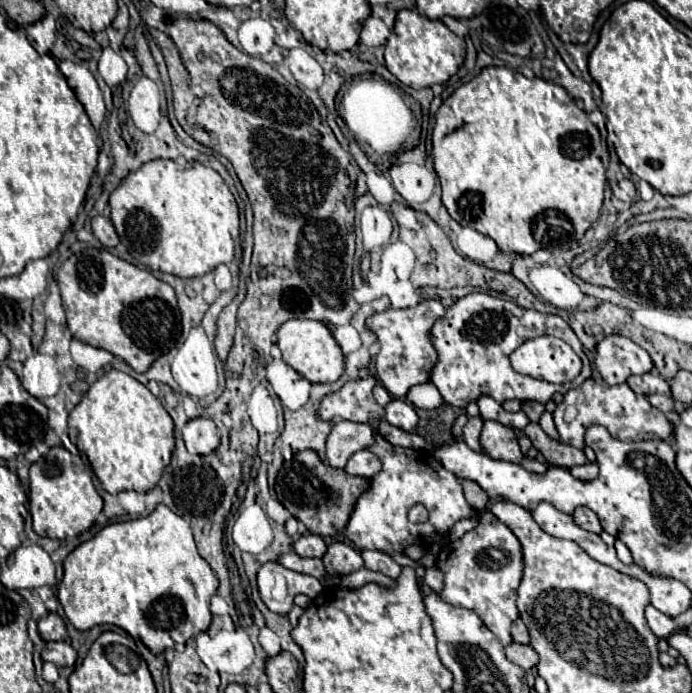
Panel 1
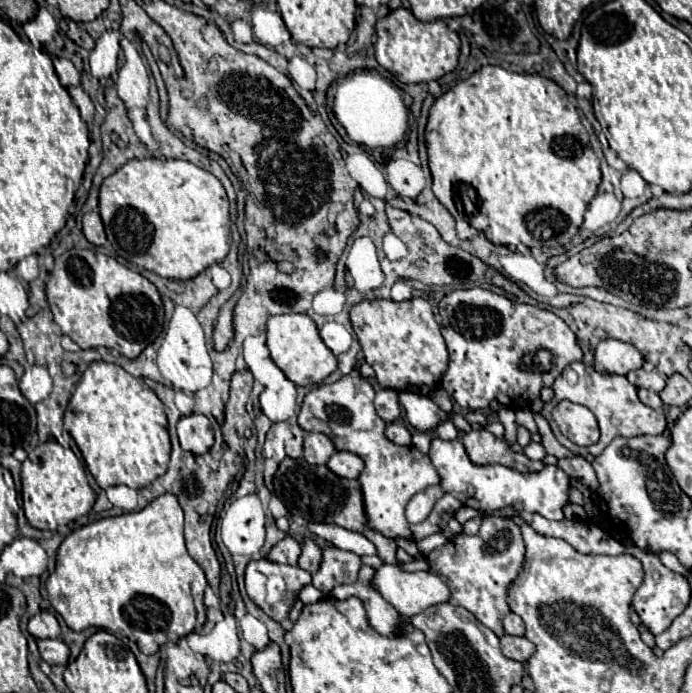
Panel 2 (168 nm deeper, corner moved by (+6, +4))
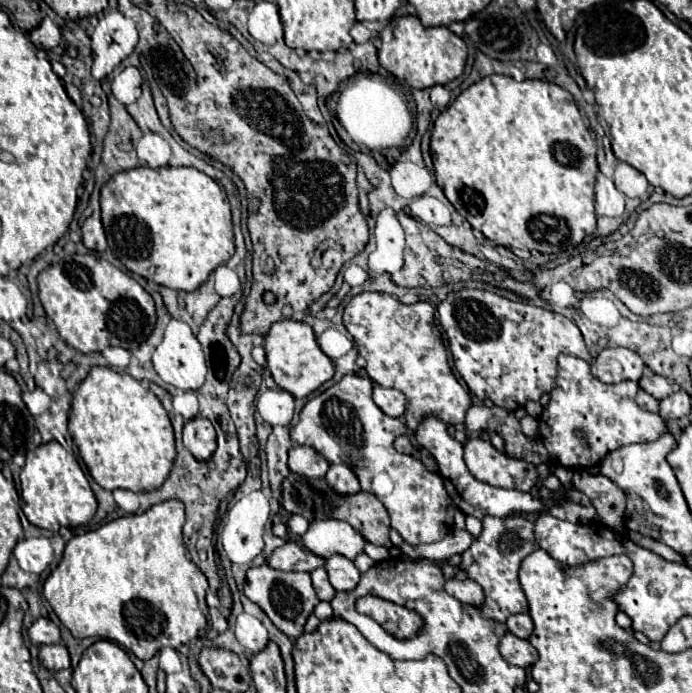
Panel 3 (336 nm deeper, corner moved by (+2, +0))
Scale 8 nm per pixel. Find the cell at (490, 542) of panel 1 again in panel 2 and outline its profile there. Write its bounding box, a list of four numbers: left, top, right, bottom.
[426,515,524,637]

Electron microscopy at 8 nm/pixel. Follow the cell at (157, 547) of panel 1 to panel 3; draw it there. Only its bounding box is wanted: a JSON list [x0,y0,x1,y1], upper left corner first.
[44,501,208,659]

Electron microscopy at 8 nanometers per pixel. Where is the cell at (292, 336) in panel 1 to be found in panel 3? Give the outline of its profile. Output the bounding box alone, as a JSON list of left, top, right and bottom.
[264,319,334,397]

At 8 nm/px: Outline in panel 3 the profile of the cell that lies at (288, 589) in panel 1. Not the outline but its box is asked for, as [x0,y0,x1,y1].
[244,563,318,639]

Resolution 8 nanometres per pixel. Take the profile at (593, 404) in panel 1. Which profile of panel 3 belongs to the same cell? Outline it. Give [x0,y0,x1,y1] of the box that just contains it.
[538,355,666,469]

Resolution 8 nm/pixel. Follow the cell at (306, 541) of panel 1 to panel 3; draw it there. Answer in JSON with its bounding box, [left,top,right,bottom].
[310,567,334,601]

